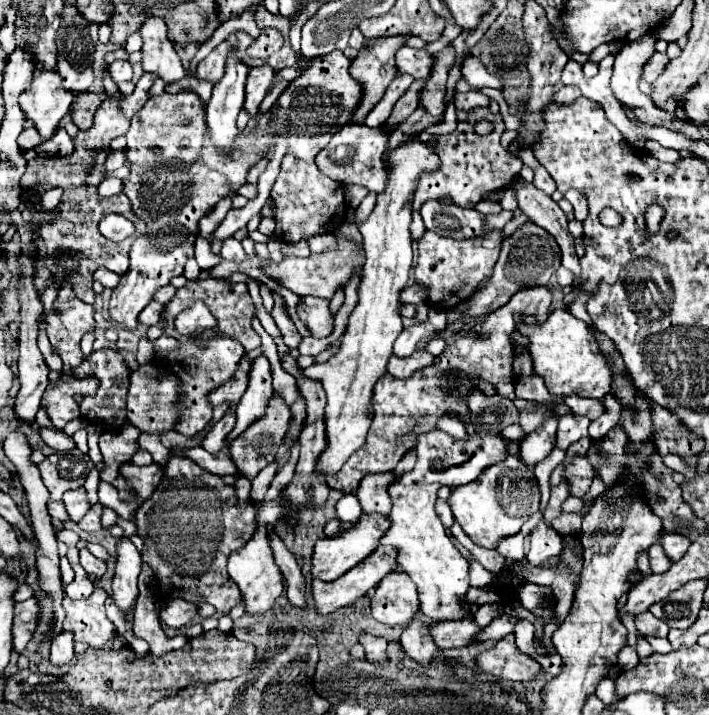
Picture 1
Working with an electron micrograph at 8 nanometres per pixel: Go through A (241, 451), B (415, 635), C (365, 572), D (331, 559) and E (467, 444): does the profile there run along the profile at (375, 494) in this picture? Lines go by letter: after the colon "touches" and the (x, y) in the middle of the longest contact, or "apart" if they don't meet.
A: apart
B: apart
C: apart
D: touches (377, 512)
E: touches (390, 495)

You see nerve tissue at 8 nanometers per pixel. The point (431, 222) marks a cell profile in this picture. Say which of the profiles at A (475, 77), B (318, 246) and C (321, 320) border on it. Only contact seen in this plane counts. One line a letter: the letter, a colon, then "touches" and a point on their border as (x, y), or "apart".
A: apart
B: apart
C: apart

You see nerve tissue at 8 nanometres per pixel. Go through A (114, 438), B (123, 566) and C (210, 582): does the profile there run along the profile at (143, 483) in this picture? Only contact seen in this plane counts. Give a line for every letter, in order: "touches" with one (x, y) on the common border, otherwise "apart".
A: touches (121, 465)
B: apart
C: touches (152, 494)

